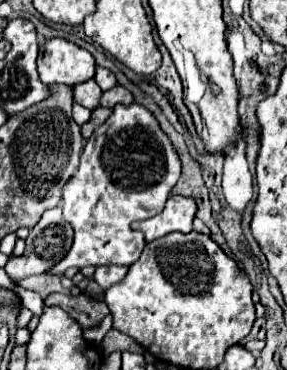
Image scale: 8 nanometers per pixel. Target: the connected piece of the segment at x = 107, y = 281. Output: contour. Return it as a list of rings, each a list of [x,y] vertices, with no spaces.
[[[109,265],[109,267],[97,267],[93,279],[97,281],[97,285],[101,289],[109,289],[113,287],[115,283],[119,283],[123,277],[127,275],[127,267],[121,267],[121,265]]]

